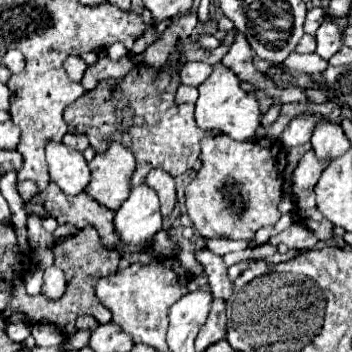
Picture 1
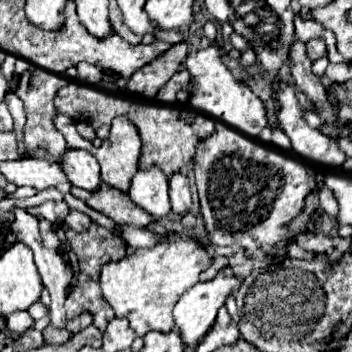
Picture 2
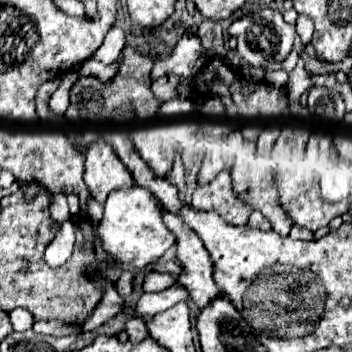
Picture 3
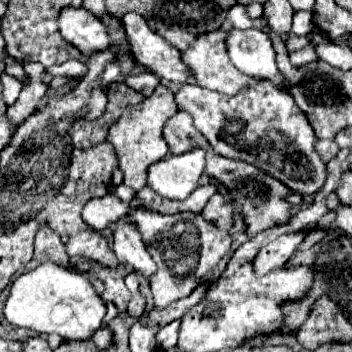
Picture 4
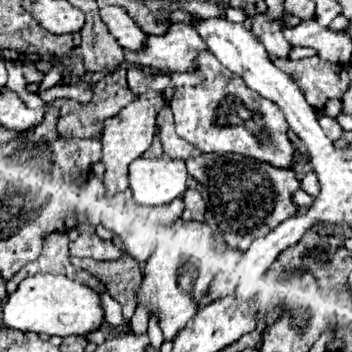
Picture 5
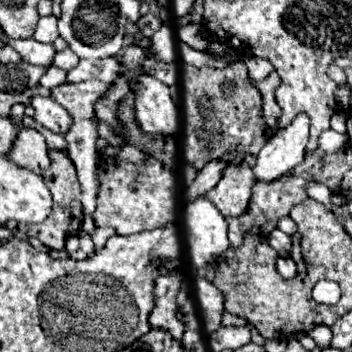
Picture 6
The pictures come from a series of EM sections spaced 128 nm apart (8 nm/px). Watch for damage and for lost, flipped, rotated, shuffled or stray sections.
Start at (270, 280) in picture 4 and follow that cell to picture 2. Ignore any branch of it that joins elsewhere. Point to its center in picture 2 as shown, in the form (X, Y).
(162, 351)

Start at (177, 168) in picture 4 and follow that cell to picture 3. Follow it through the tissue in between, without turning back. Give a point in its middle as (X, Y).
(132, 235)

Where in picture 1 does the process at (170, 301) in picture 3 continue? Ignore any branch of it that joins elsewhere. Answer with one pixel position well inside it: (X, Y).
(186, 318)

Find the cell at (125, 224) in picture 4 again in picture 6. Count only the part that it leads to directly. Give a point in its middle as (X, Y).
(283, 150)

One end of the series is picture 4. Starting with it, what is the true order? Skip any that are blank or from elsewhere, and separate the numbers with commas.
4, 5, 2, 1, 6, 3

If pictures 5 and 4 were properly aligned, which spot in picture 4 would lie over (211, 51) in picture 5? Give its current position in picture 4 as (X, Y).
(219, 54)

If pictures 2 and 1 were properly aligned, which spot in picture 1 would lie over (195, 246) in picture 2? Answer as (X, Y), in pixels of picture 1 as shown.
(193, 251)

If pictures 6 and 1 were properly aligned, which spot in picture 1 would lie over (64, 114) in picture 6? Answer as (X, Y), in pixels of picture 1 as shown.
(296, 115)

